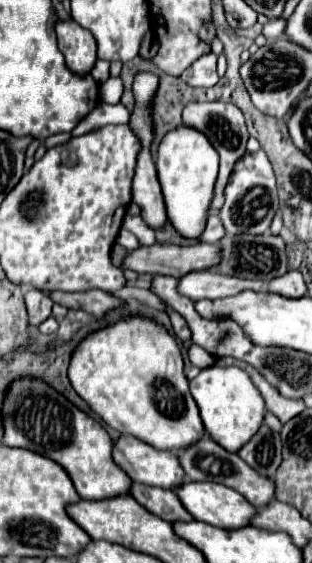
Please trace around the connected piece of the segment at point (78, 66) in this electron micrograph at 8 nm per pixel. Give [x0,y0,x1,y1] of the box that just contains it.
[56,20,96,76]

